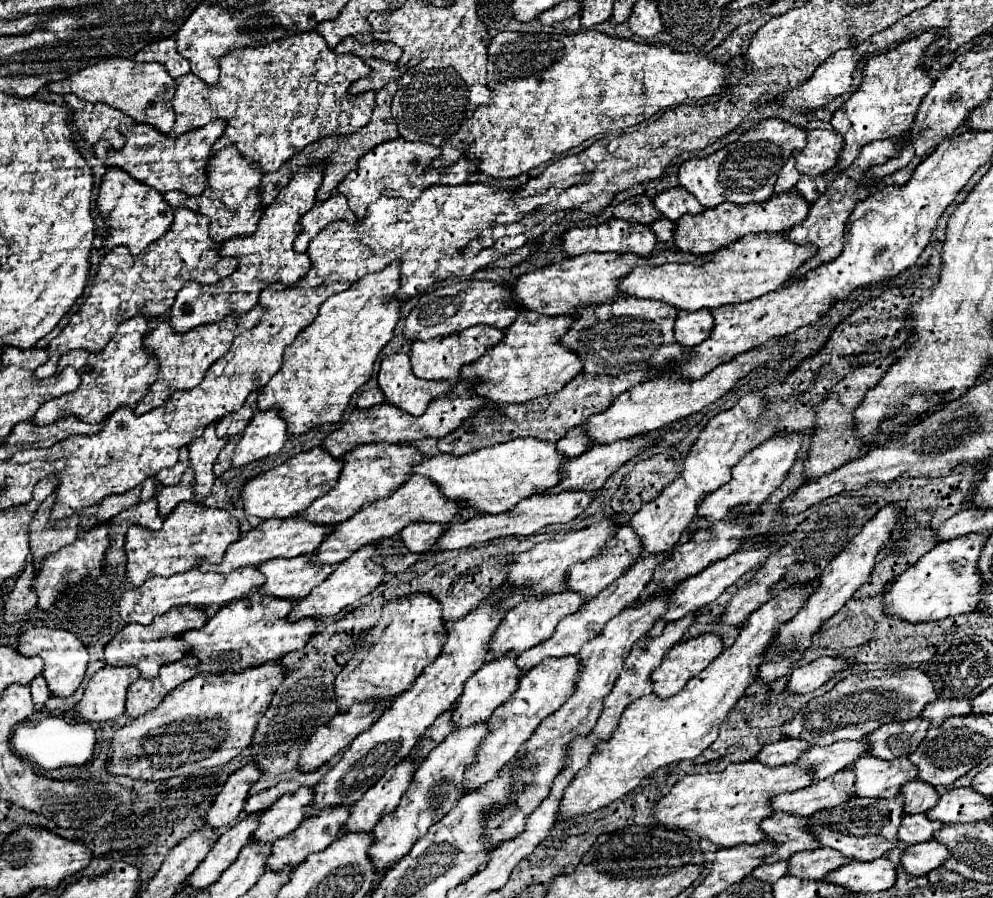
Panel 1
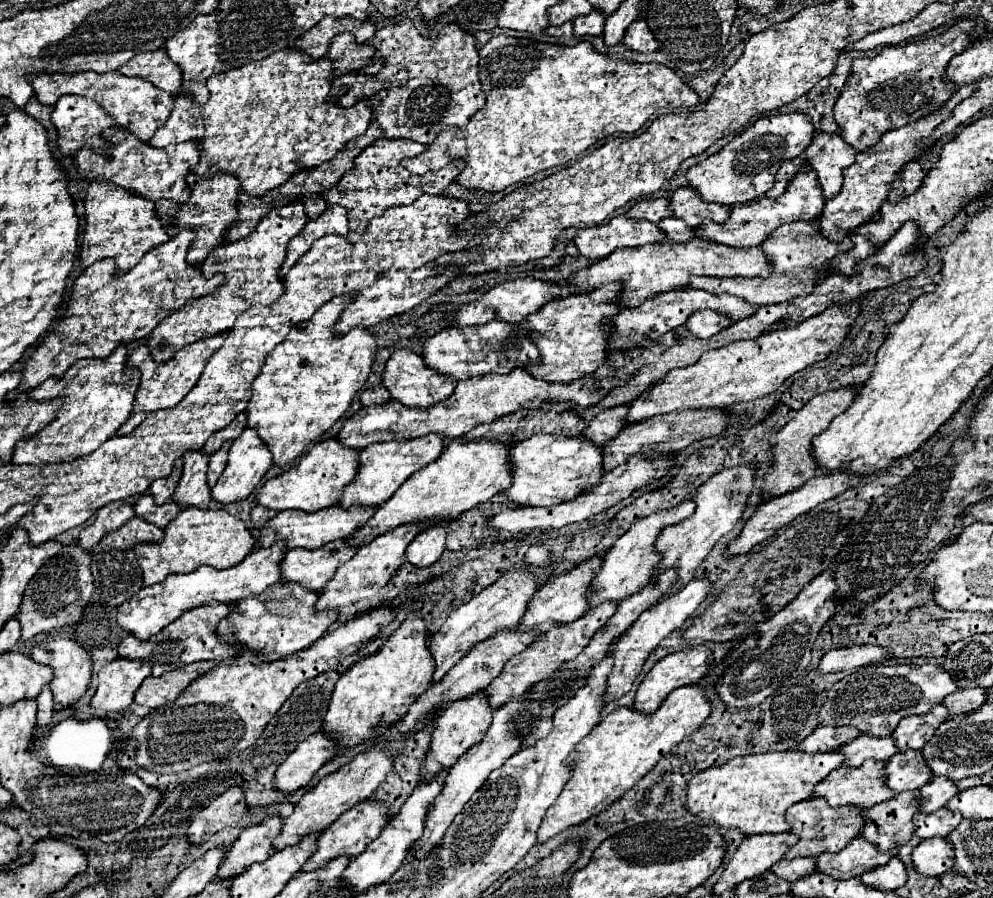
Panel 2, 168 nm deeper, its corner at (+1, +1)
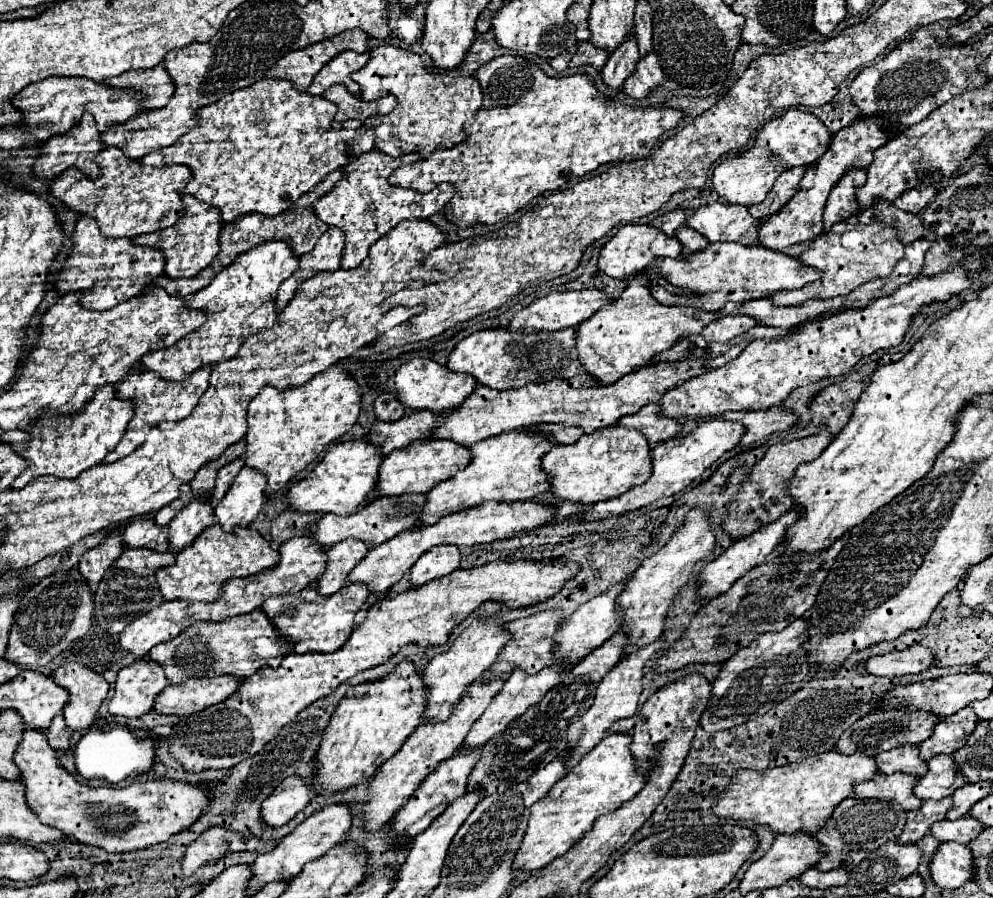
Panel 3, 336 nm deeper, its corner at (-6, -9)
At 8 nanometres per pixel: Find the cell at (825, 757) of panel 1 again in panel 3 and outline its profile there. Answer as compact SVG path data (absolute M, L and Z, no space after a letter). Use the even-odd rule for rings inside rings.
M912 744L882 752L876 756L876 762L880 772L884 774L902 772L902 774L912 774L916 778L926 774L926 760L918 756L918 746L912 746Z

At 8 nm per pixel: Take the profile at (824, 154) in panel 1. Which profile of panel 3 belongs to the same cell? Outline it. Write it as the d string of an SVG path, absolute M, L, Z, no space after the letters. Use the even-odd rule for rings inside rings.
M850 170L834 186L824 210L824 232L830 232L830 228L836 222L848 220L858 212L856 188L860 188L864 182L866 182L866 170Z

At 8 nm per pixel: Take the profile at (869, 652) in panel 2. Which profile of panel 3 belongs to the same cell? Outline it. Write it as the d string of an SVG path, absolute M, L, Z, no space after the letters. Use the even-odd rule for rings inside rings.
M912 646L902 652L890 652L884 656L872 656L862 662L856 670L866 670L876 676L906 676L906 674L920 674L932 666L934 654L924 646Z

